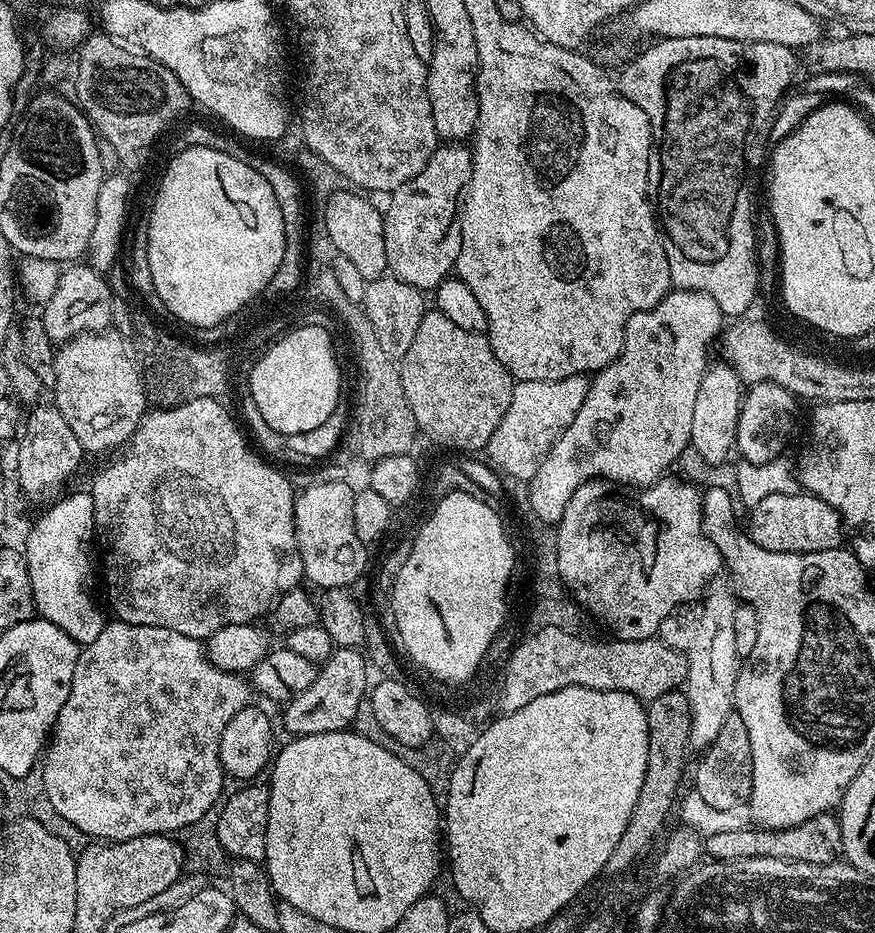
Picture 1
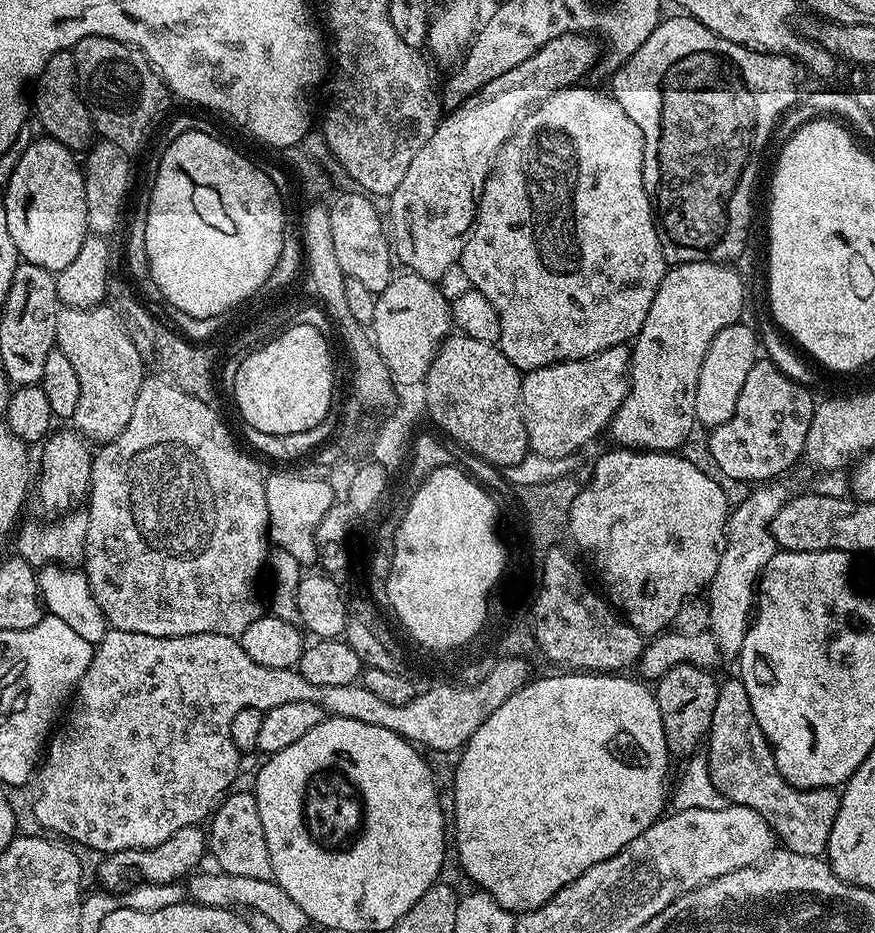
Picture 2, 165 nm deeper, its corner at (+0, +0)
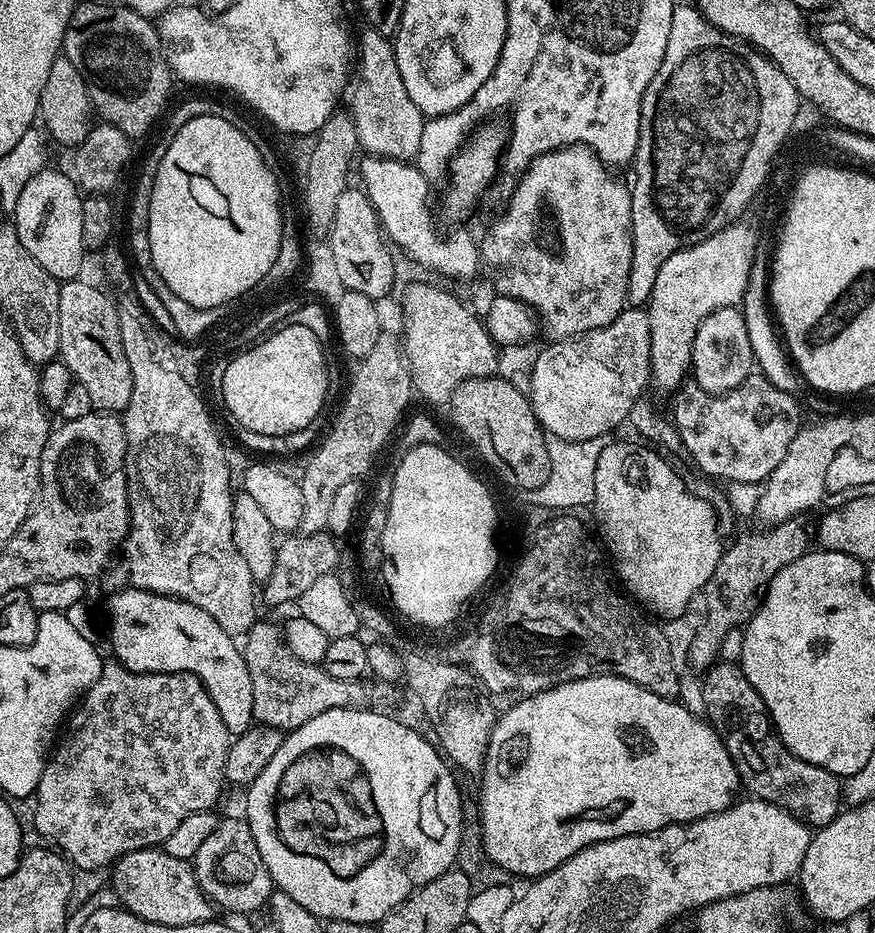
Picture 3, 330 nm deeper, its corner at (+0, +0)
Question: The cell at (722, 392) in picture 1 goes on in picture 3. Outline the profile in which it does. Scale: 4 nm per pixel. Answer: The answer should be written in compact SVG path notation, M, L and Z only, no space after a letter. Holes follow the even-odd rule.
M739 307L714 310L705 318L702 326L698 326L698 334L694 334L692 367L690 369L691 379L698 386L702 386L702 390L706 390L710 395L725 396L727 392L733 392L735 388L742 386L742 382L746 382L746 378L753 375L753 372L754 357L743 311Z

